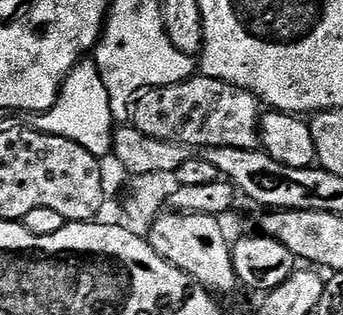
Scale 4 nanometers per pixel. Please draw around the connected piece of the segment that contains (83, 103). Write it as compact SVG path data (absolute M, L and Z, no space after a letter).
M84 58L69 71L55 104L47 112L35 116L32 125L43 133L56 134L78 143L95 157L104 159L112 153L116 120L110 107L109 92L93 58Z

